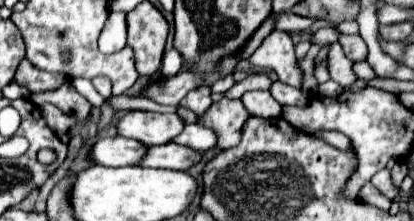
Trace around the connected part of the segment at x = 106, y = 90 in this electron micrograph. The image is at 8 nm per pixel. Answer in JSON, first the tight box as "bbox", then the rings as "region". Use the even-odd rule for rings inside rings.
{"bbox":[92,76,112,100],"region":[[[104,76],[94,78],[94,80],[92,80],[92,84],[94,84],[94,88],[102,94],[102,98],[104,98],[104,100],[108,100],[108,98],[112,96],[112,84],[108,82],[108,78],[104,78]]]}

